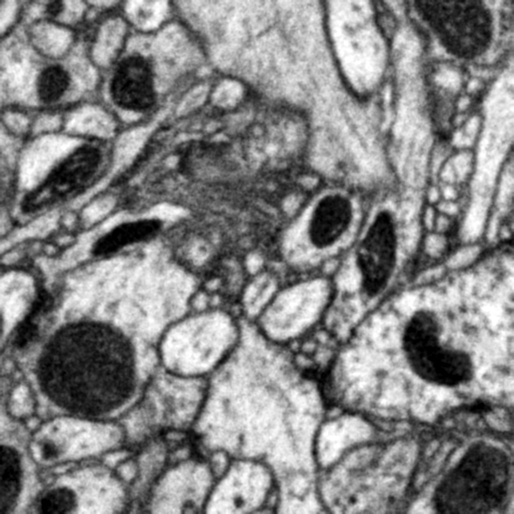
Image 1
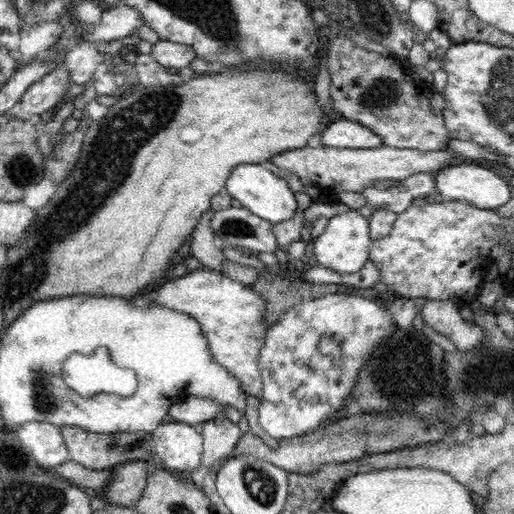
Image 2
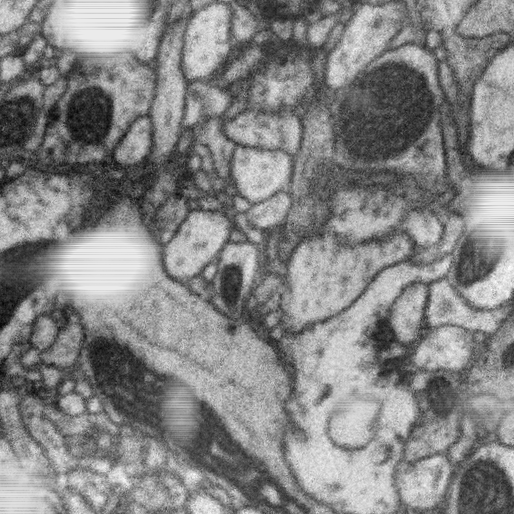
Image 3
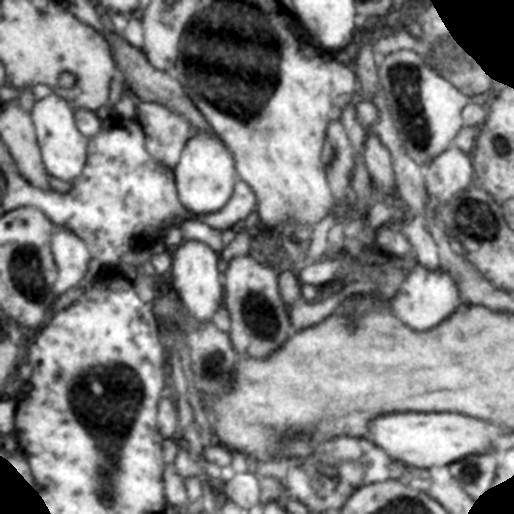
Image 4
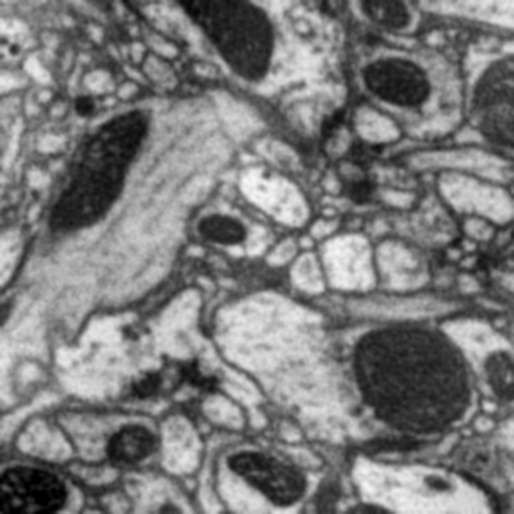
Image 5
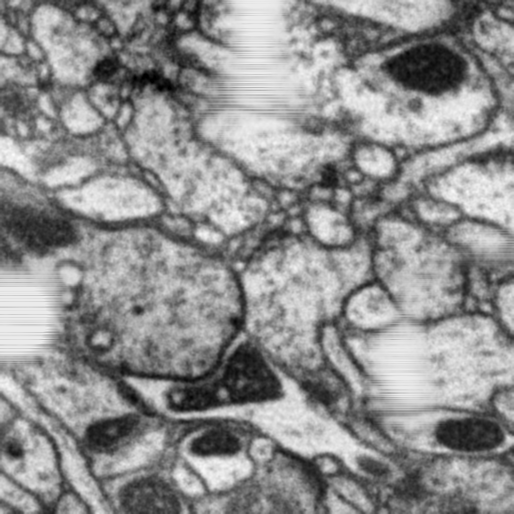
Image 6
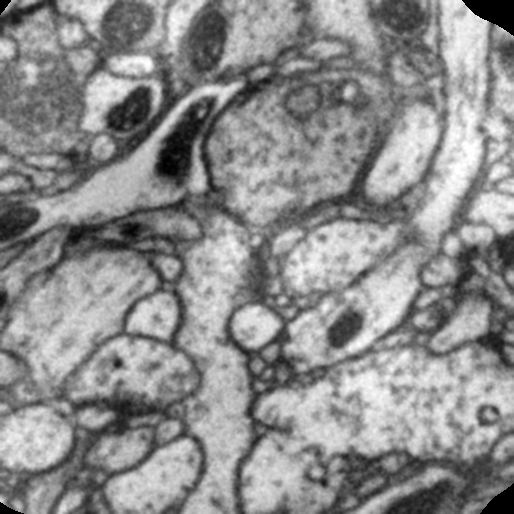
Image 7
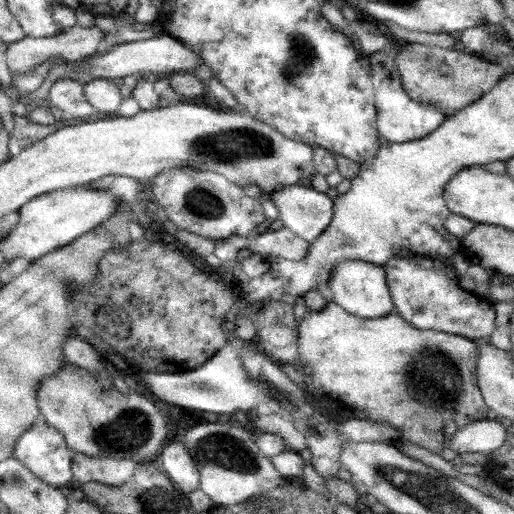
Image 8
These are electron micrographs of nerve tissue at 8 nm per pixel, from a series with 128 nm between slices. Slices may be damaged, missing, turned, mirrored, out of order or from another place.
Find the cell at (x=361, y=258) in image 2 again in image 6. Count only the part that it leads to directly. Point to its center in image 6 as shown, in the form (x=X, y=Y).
(x=370, y=308)

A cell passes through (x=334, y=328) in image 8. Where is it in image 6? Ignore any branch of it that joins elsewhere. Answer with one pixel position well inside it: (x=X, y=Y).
(x=458, y=362)

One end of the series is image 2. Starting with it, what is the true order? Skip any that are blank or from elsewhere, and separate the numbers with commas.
2, 3, 5, 4, 1, 8, 7, 6

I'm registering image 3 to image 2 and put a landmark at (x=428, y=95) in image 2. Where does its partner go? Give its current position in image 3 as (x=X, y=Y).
(x=97, y=76)

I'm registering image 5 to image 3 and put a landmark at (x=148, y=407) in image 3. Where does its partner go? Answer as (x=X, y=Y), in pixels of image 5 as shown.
(x=101, y=156)

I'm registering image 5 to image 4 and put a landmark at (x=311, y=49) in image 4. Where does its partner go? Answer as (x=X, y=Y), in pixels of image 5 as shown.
(x=368, y=441)

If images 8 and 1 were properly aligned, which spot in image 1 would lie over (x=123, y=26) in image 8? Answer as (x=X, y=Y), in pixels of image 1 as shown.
(x=508, y=214)

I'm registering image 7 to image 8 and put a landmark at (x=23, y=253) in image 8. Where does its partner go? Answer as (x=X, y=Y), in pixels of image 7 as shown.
(x=405, y=76)

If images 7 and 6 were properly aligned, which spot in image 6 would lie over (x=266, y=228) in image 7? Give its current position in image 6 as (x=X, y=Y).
(x=229, y=268)

